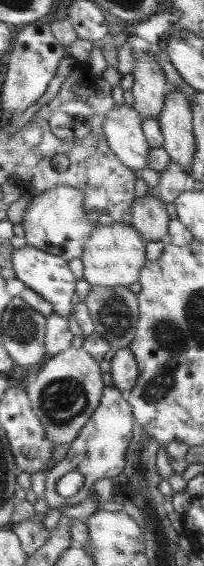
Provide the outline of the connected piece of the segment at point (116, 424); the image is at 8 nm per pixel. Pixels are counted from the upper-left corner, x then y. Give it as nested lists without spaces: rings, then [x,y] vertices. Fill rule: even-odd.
[[[114,385],[105,386],[100,404],[91,419],[87,421],[85,428],[70,444],[66,456],[46,474],[45,491],[42,506],[64,507],[79,504],[88,497],[92,487],[100,479],[115,478],[124,473],[128,463],[128,447],[134,436],[136,418],[132,412],[132,404],[121,397],[119,388]],[[70,471],[78,471],[85,475],[85,487],[75,497],[61,497],[57,493],[57,481]]]

